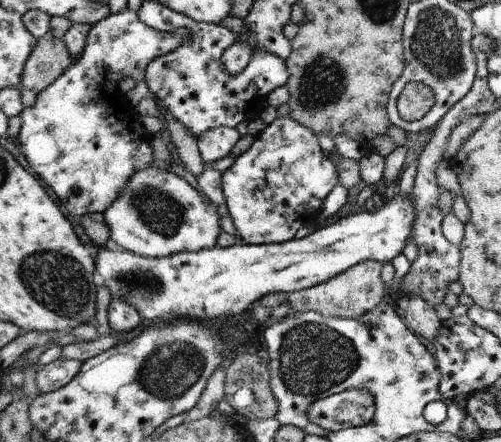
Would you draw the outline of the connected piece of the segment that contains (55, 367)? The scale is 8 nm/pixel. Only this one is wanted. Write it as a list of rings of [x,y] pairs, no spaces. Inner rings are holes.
[[[57,359],[48,365],[38,367],[35,375],[37,389],[42,393],[53,392],[67,385],[73,380],[82,367],[76,360]]]

